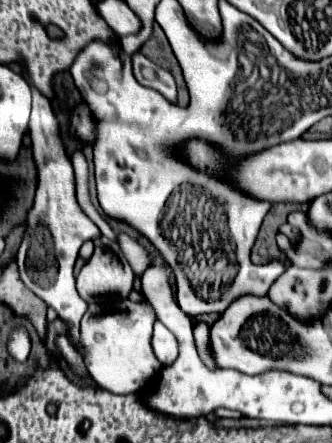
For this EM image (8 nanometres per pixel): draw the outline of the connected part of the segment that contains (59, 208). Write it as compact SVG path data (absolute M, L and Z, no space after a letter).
M22 65L22 77L30 83L30 89L32 89L30 137L32 137L34 161L38 165L38 183L36 183L34 207L28 213L28 229L26 229L24 241L20 245L16 263L18 263L20 278L26 287L34 295L38 295L42 301L46 301L46 305L52 307L58 313L58 317L68 323L68 327L70 327L68 339L76 345L76 349L80 349L78 327L80 327L82 315L86 313L86 303L76 291L74 263L78 259L78 251L80 251L82 243L92 237L100 237L100 231L82 213L82 209L76 201L72 163L60 141L58 123L52 113L50 99L32 85L30 75L24 65Z

